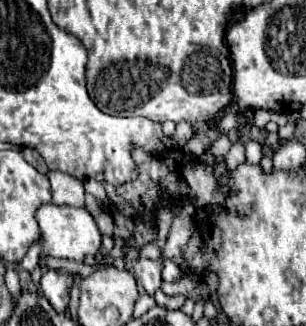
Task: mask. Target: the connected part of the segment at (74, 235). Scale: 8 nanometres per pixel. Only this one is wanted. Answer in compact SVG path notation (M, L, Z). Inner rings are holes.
M44 203L36 211L36 221L40 227L40 239L32 243L28 249L28 255L22 259L22 265L26 271L34 271L44 257L56 257L56 259L72 259L72 261L84 261L86 255L94 255L98 251L100 243L100 231L96 223L92 221L92 215L88 213L86 207L76 209L68 205L54 205L54 203Z

